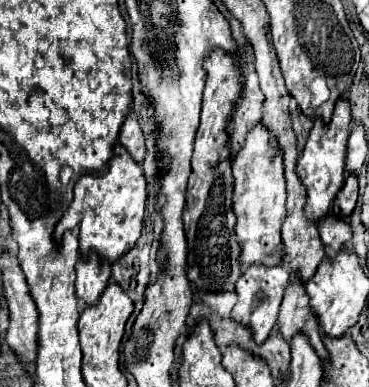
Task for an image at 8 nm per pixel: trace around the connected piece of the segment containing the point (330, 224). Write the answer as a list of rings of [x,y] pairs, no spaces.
[[[332,214],[324,216],[324,220],[320,220],[318,232],[320,232],[328,258],[334,258],[338,254],[338,250],[352,238],[350,224],[346,220],[336,220],[336,216],[332,216]]]

